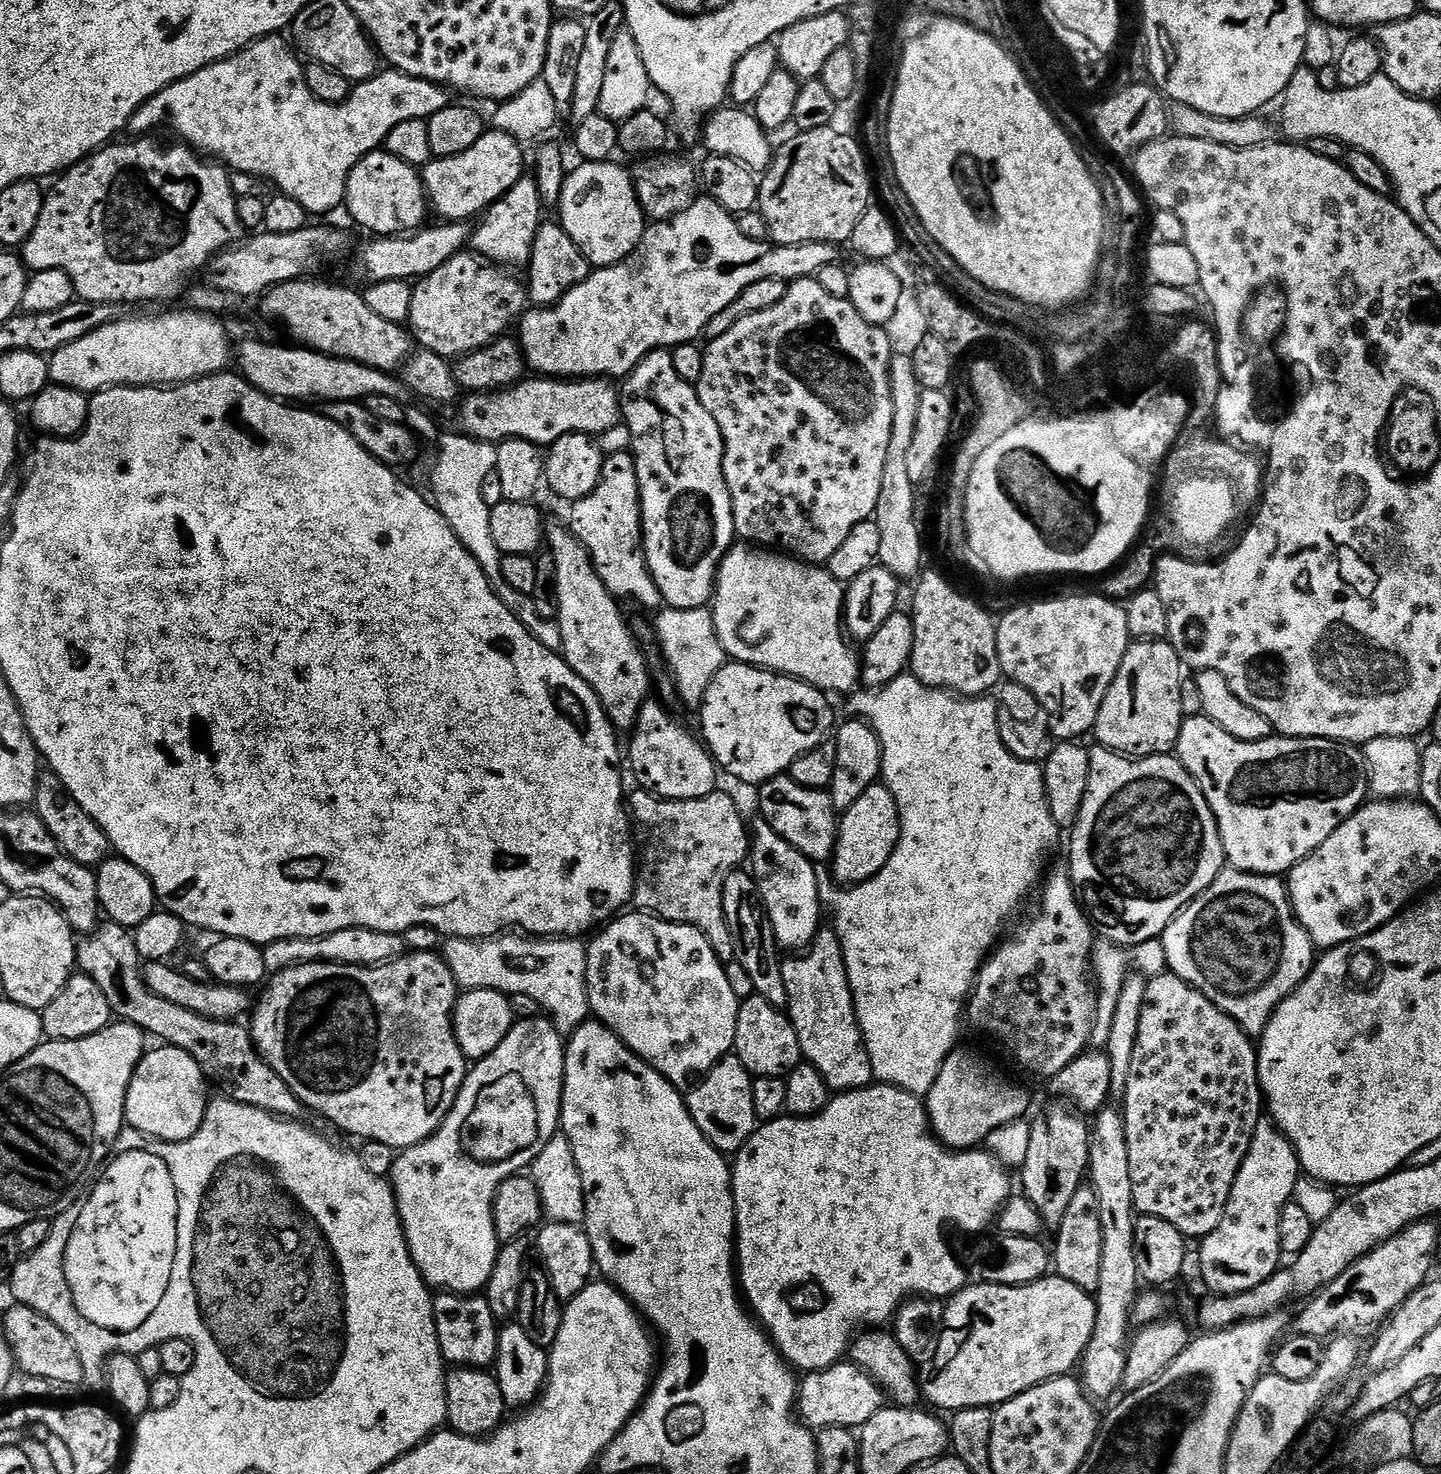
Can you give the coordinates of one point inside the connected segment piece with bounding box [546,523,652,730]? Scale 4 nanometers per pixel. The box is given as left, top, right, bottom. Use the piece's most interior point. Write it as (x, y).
(595, 641)

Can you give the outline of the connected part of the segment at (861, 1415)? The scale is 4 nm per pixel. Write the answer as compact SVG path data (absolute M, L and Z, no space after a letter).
M841 1362L822 1372L809 1372L799 1381L796 1394L796 1412L809 1429L819 1430L830 1426L842 1426L858 1430L880 1408L885 1407L886 1397L877 1384L857 1364Z

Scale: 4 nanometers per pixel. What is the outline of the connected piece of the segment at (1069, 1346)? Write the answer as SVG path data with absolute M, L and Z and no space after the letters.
M1049 1274L1022 1286L983 1282L977 1285L977 1288L966 1286L951 1297L944 1309L944 1329L934 1354L918 1372L923 1399L929 1400L933 1409L941 1408L936 1410L944 1414L967 1408L995 1409L1047 1380L1069 1375L1072 1367L1081 1363L1094 1334L1096 1302L1093 1293L1080 1289L1060 1275Z

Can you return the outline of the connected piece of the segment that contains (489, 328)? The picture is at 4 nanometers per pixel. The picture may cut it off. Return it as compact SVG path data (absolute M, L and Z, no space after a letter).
M461 254L450 258L446 266L438 266L434 274L421 276L415 281L410 298L410 314L406 321L410 329L410 335L420 348L430 350L434 354L445 358L459 358L467 352L473 352L479 348L501 339L508 327L515 325L519 317L523 316L529 307L528 289L523 283L515 280L511 271L497 266L491 262L481 263L475 255Z

